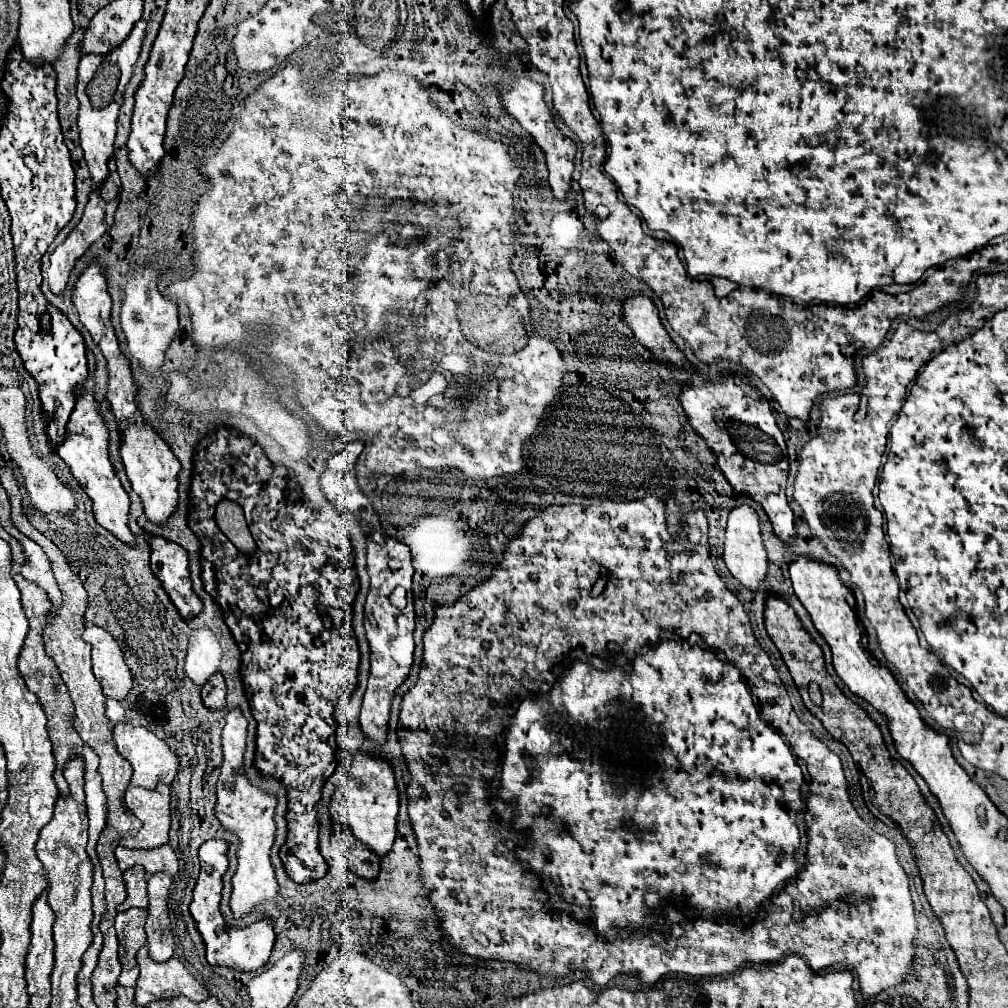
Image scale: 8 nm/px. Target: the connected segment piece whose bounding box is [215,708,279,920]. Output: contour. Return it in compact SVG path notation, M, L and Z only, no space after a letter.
M235 708L225 716L225 728L221 734L221 744L223 744L223 764L221 764L221 774L217 780L217 806L215 806L215 816L221 822L221 826L235 834L239 838L239 848L237 848L237 870L235 876L231 878L233 890L231 890L231 910L233 918L241 920L249 916L259 904L265 902L275 902L279 896L279 886L275 880L275 872L269 860L269 850L275 840L275 822L273 822L273 812L275 812L275 796L269 796L267 792L261 792L259 788L251 786L247 778L243 776L243 752L245 752L245 736L247 736L247 720L243 718L241 710Z

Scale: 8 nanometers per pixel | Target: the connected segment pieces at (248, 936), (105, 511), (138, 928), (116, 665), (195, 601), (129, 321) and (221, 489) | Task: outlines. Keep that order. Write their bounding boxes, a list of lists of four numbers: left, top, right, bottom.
[[191,840,273,972],[57,352,137,548],[115,908,147,986],[83,624,131,700],[147,536,203,620],[121,268,179,374],[189,428,359,884]]

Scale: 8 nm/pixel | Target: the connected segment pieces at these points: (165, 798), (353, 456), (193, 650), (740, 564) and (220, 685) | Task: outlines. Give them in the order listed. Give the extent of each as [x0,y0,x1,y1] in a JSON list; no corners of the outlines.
[[119,784,171,848],[319,442,361,512],[185,628,221,686],[723,504,767,590],[201,672,227,710]]

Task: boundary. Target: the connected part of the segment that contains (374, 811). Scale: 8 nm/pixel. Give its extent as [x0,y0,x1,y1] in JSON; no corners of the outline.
[341,754,399,858]

